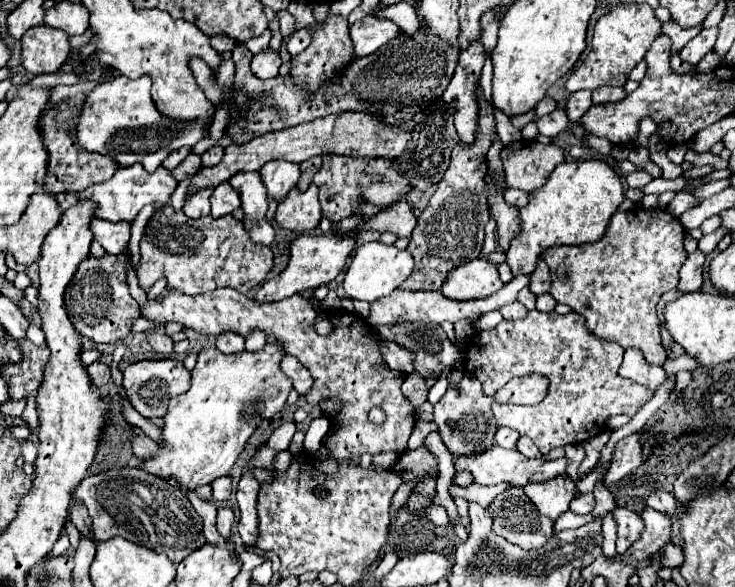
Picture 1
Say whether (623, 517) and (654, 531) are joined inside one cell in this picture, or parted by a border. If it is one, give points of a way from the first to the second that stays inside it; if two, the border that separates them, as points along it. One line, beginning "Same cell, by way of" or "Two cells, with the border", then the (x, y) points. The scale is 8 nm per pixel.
Two cells, with the border (619, 554), (623, 555), (626, 553), (642, 536), (645, 521), (640, 515)

